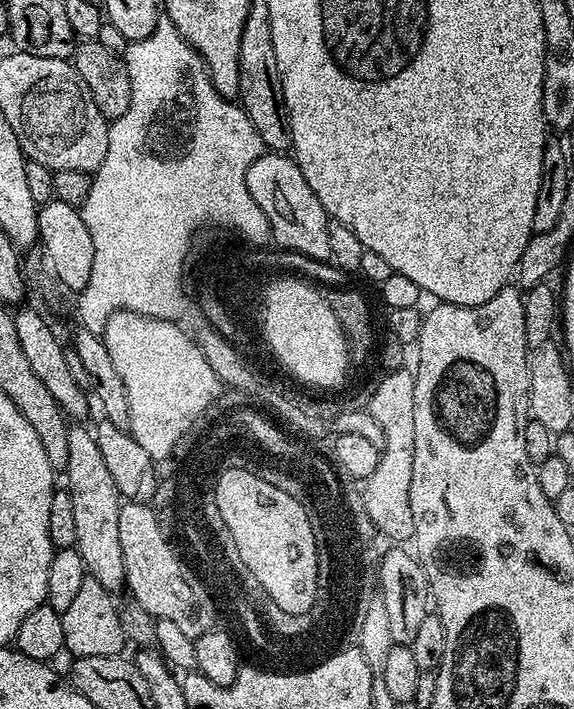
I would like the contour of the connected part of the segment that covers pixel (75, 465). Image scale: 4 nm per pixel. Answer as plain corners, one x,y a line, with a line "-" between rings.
80,422
73,423
66,434
70,445
70,458
66,469
66,475
68,475
66,490
74,502
74,519
78,529
75,548
82,554
82,562
87,575
93,580
102,582
102,586
106,586
108,592
116,594
119,593
119,588
123,589
126,584
124,563
122,562
122,542
118,542
118,514
120,513
122,497
118,486
114,486
114,477
111,476
110,470
106,467
106,461
103,460
102,454
98,451
98,442
93,429
84,427
88,426

